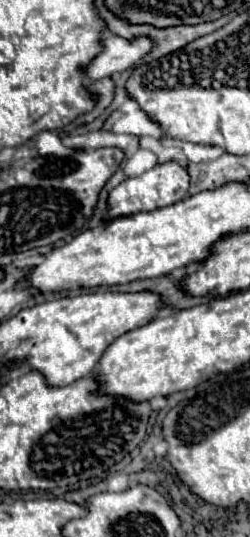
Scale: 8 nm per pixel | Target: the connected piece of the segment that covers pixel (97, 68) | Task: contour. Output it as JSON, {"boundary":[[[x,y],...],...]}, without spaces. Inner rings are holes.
{"boundary":[[[111,32],[101,34],[99,44],[101,52],[83,68],[87,80],[99,80],[123,72],[131,68],[135,62],[139,62],[153,48],[149,38],[125,40]]]}

